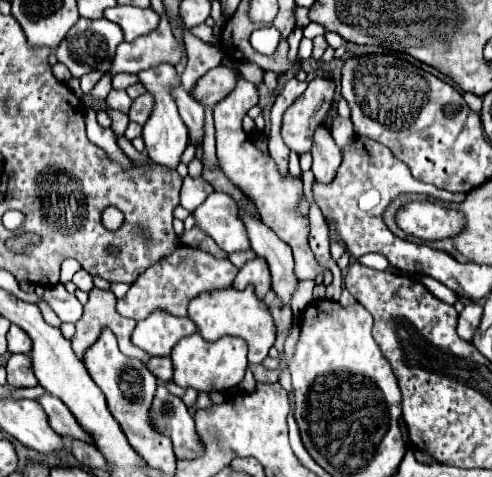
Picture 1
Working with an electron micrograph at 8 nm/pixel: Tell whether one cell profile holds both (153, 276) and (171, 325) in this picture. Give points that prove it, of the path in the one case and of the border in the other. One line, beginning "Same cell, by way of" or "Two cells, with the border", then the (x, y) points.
Two cells, with the border (137, 322), (146, 319), (150, 313), (158, 309), (168, 311), (172, 315), (187, 316)

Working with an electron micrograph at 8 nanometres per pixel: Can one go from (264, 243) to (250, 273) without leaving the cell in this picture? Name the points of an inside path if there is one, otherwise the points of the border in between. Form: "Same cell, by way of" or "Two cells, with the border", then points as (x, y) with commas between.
Two cells, with the border (257, 256), (262, 256), (268, 262), (268, 267), (271, 273), (271, 290)

